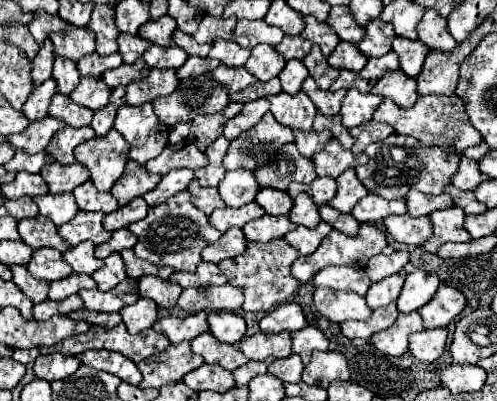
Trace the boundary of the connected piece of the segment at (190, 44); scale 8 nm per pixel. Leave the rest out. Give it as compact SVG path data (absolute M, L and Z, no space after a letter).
M175 29L175 33L173 33L173 41L175 41L175 45L183 47L183 49L187 51L187 55L201 55L201 57L207 57L207 53L209 53L209 49L211 49L211 43L199 45L191 35L187 35L187 33L179 31L179 29Z

